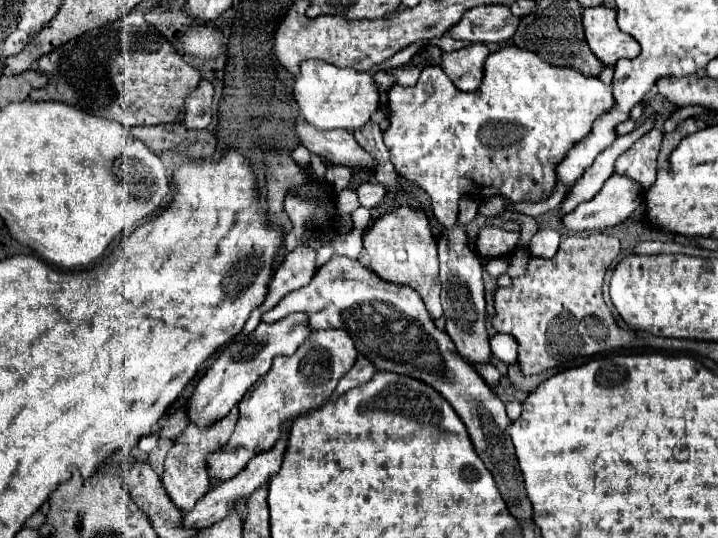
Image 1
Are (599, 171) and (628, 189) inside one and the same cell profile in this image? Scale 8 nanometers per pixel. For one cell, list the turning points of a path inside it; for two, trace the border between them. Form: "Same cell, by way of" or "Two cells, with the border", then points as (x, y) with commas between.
Two cells, with the border (562, 216), (570, 213), (582, 202), (587, 202), (594, 198), (604, 187), (608, 178), (611, 178), (615, 173)

